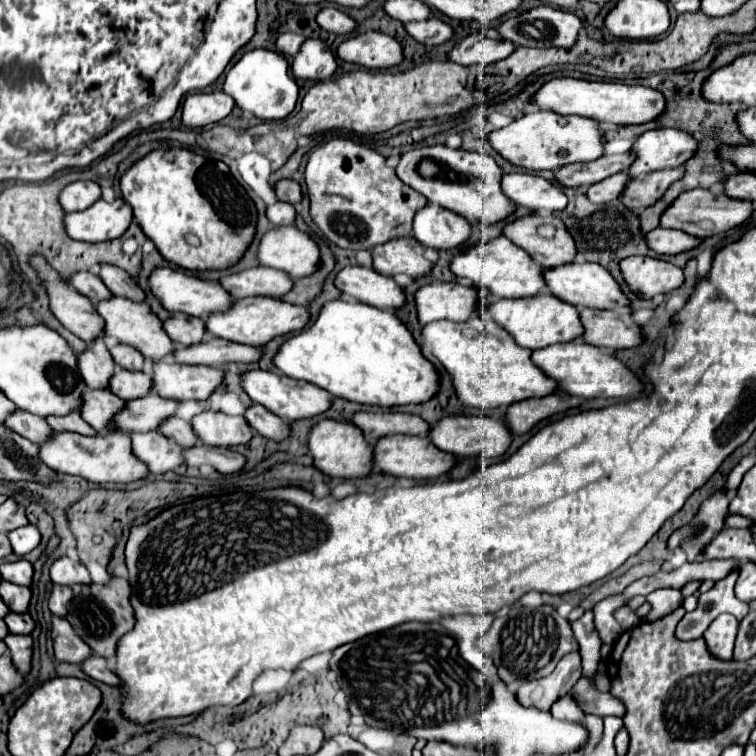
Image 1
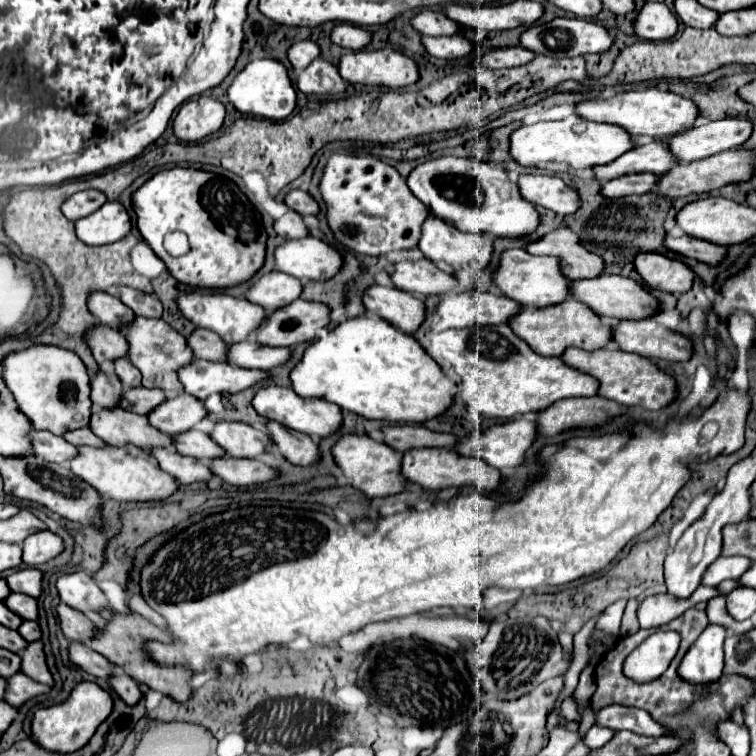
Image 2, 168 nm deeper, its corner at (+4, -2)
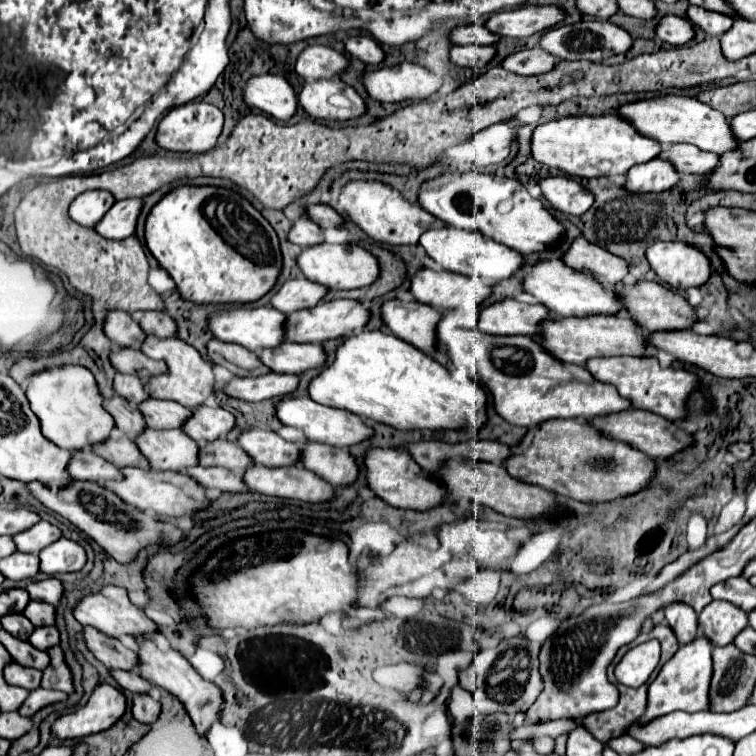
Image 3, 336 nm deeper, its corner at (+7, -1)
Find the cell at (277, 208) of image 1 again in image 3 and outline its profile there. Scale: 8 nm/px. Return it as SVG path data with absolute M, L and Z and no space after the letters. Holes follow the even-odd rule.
M299 218L289 234L287 234L287 240L301 246L301 248L307 248L307 246L313 246L317 242L321 242L321 236L319 236L319 226L315 222L311 222L309 218Z

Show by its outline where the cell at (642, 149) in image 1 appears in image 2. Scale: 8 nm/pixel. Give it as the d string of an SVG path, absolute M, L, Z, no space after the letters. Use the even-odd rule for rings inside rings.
M720 119L684 131L684 135L674 135L668 139L668 145L680 163L690 163L728 149L738 149L750 135L752 123L748 119Z

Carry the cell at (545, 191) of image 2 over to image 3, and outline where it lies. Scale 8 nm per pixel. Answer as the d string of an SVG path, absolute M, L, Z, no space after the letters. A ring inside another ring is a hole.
M547 176L539 180L541 192L547 202L561 214L579 216L593 204L593 194L585 190L577 180L565 176Z

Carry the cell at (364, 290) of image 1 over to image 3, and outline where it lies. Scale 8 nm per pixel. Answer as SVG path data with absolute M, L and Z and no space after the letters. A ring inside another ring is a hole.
M393 298L381 304L381 318L397 338L413 344L425 354L433 354L435 328L441 320L441 312L433 306Z

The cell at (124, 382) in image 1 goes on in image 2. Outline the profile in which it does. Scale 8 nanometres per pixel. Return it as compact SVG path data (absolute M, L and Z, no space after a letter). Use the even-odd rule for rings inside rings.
M136 387L136 389L126 389L120 407L138 415L150 415L160 403L166 401L166 393L162 389L146 389L146 387Z

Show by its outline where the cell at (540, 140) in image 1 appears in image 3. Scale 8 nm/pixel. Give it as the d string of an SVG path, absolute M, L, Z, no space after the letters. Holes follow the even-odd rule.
M617 114L605 116L565 116L539 124L533 130L531 154L537 162L551 168L559 168L569 176L595 178L607 174L627 174L633 164L649 162L661 152L655 140L641 136L625 118Z

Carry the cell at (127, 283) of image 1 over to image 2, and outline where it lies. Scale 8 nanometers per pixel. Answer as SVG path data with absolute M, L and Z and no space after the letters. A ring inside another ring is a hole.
M120 287L122 293L122 303L128 305L136 315L148 317L148 319L160 319L162 317L162 303L158 297L130 289L130 287Z

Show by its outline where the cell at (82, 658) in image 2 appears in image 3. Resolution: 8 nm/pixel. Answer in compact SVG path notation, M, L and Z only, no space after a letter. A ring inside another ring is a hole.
M109 670L109 676L125 690L133 692L133 694L141 694L141 692L149 692L151 684L147 680L143 680L137 672L131 670Z

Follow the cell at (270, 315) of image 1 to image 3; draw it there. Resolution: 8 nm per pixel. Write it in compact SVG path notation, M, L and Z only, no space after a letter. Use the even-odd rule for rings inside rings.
M331 300L317 304L313 308L303 308L289 312L285 318L285 340L287 342L323 342L323 340L335 340L335 338L347 338L353 334L359 334L361 328L367 324L369 312L363 304L355 300Z

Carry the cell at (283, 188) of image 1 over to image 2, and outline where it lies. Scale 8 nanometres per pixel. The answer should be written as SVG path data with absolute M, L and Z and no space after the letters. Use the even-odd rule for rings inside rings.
M300 189L290 191L286 195L286 205L300 215L318 215L318 211L320 211L320 205L308 193L304 193Z

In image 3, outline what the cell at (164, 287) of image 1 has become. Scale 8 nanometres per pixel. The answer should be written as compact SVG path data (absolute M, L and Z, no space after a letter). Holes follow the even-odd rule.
M235 306L229 310L219 310L213 312L209 316L209 330L213 332L215 338L223 340L223 342L237 342L249 350L261 350L261 348L275 348L279 346L285 338L283 338L283 322L285 322L285 314L271 308L271 306Z

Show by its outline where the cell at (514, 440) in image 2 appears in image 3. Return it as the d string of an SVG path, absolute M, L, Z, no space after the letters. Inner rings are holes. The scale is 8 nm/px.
M557 418L553 422L543 422L541 426L529 428L523 440L511 450L513 452L509 454L509 458L501 464L513 478L537 484L551 492L559 492L567 500L577 500L583 504L609 502L617 496L633 494L643 488L655 472L655 464L649 456L623 442L615 442L601 432L597 434L597 430L593 430L581 420ZM599 458L613 460L613 470L607 472L599 468Z

